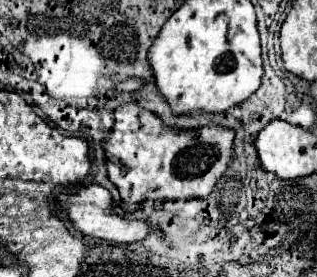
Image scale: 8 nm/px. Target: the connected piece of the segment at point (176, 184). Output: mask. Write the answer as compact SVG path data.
M137 103L117 107L113 117L115 125L111 137L105 141L105 153L129 171L127 181L115 181L125 211L135 211L145 199L207 197L231 165L235 141L233 129L221 125L175 129L165 125L159 115L141 109Z

